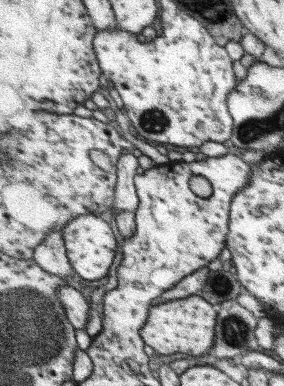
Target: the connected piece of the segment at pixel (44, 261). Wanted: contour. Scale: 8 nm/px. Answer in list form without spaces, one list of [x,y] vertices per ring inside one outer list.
[[[55,231],[45,239],[35,250],[33,257],[44,271],[59,275],[68,281],[74,275],[75,269],[67,254],[67,247],[62,231]]]

